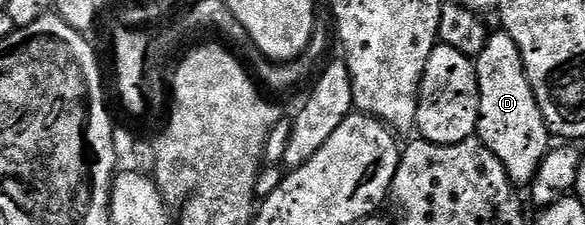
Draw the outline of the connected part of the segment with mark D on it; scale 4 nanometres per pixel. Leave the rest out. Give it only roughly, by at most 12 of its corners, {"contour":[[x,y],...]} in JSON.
{"contour":[[500,29],[475,56],[476,135],[531,184],[550,128],[518,45]]}

